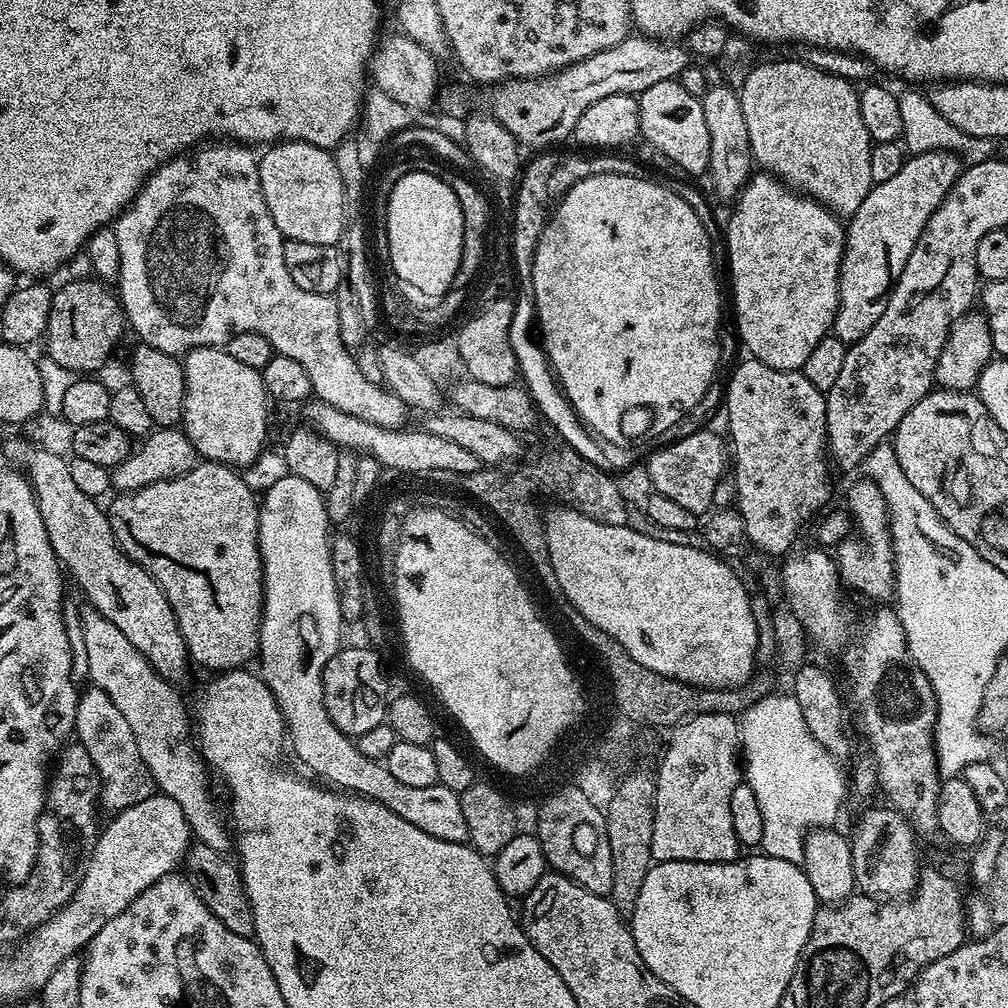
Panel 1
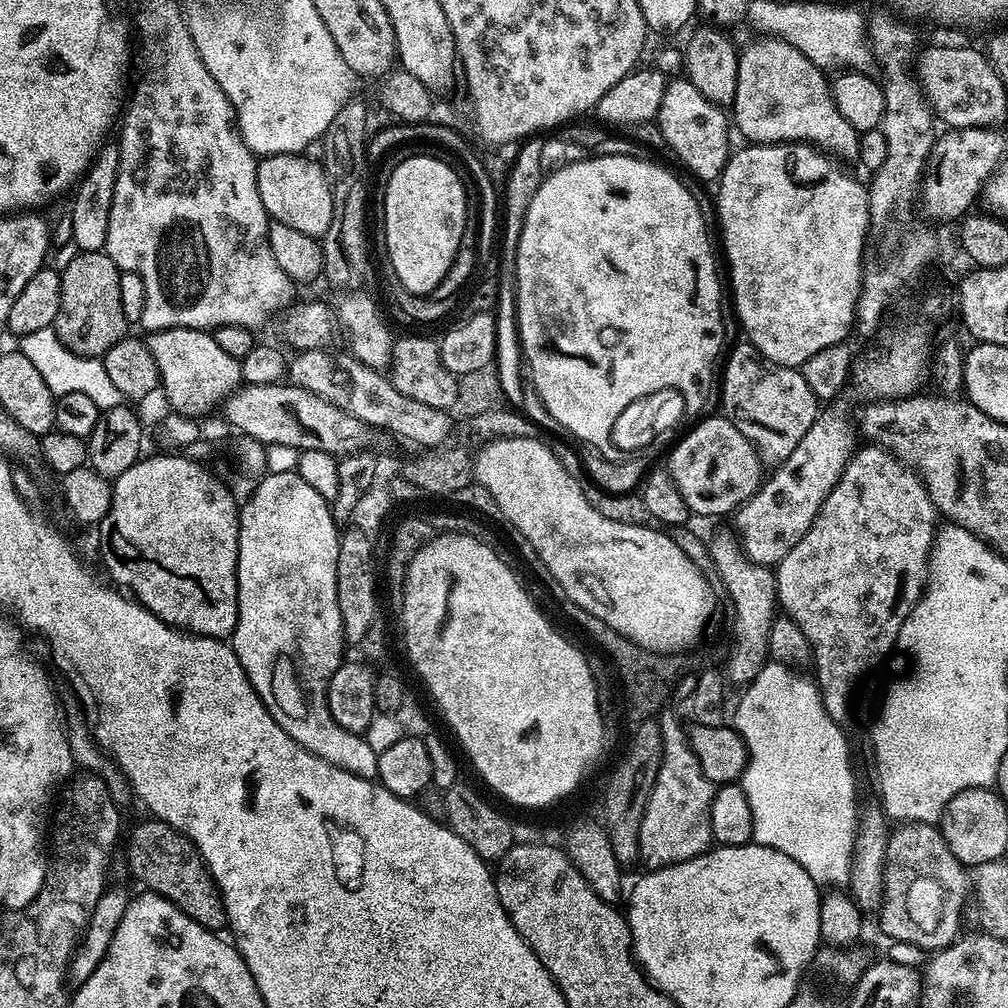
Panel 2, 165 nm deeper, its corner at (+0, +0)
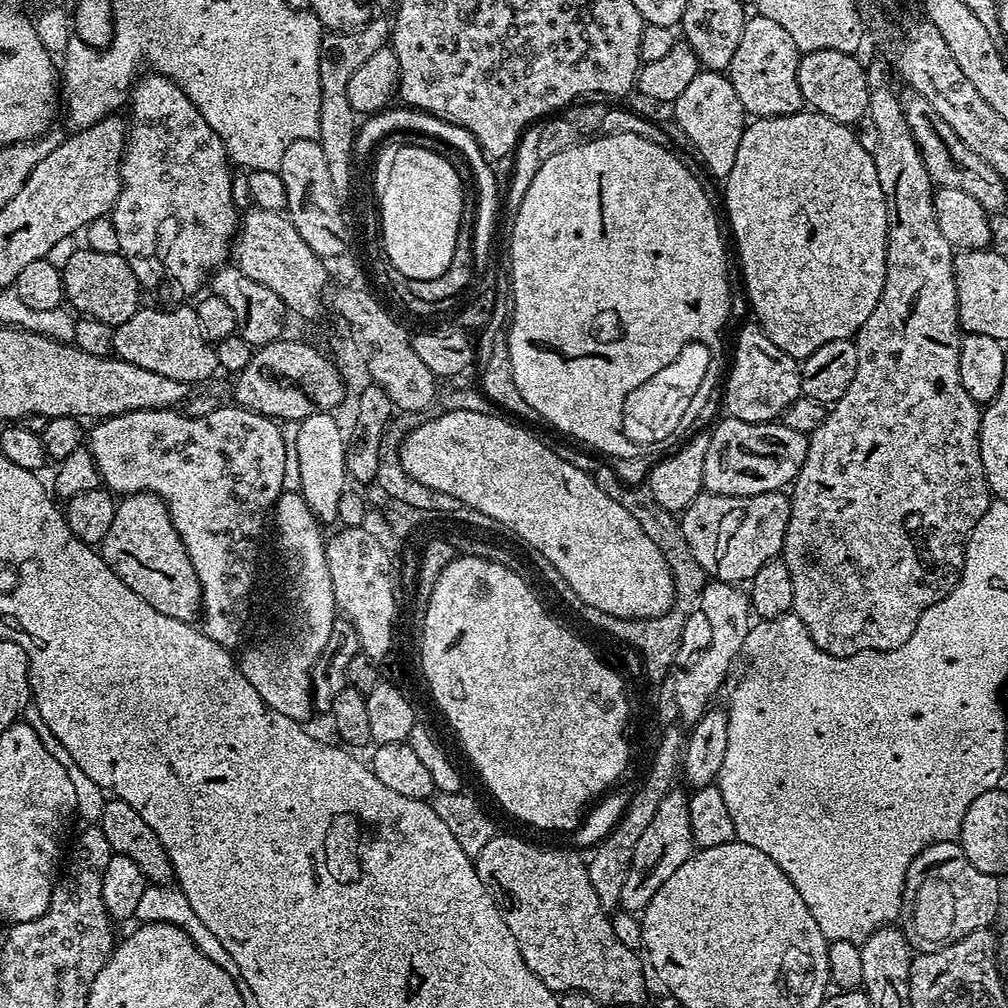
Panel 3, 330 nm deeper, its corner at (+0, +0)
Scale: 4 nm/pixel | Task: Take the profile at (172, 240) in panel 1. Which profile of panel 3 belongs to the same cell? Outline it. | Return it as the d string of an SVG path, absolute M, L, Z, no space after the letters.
M155 74L141 75L130 93L131 108L132 124L130 120L129 136L124 148L124 158L120 162L120 182L122 187L116 199L116 205L112 207L110 213L110 219L118 234L119 253L126 258L130 270L134 270L141 289L145 293L156 292L157 298L160 299L157 301L160 302L184 302L187 301L184 300L187 296L194 295L203 284L205 287L209 283L212 273L227 261L224 260L227 256L229 259L230 253L233 251L234 241L238 235L238 212L236 216L238 204L231 193L234 165L228 159L228 151L222 142L222 138L218 138L218 134L214 134L214 130L210 128L210 122L206 122L206 118L202 118L202 114L198 114L198 106L194 106L194 102L190 102L190 98L170 78Z

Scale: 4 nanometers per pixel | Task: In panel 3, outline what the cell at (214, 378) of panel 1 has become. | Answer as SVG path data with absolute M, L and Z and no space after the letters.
M141 306L126 322L115 325L113 353L134 366L154 370L154 374L166 374L166 378L185 382L203 382L217 375L216 349L202 334L198 326L195 307L189 306Z

